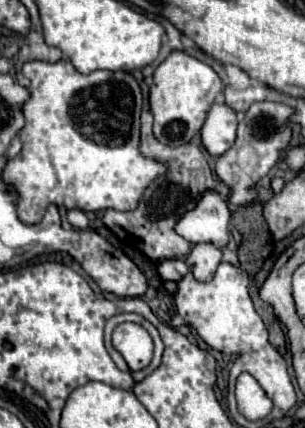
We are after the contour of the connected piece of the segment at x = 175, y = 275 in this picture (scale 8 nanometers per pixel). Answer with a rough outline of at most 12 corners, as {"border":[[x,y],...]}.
{"border":[[184,260],[158,262],[162,280],[178,282],[188,266]]}

